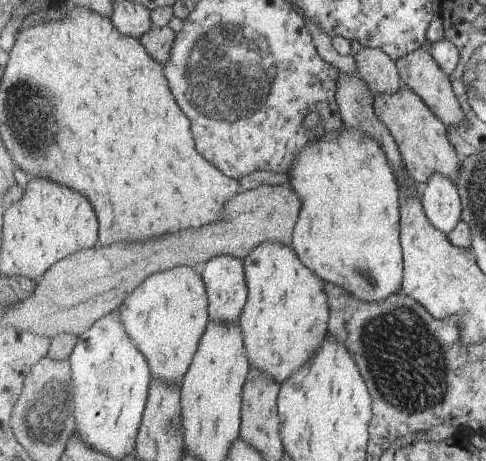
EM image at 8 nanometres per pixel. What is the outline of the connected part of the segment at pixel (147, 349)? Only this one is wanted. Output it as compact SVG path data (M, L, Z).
M191 266L173 267L155 273L126 298L123 306L119 309L120 317L131 338L148 358L153 378L162 378L168 383L183 383L183 378L188 373L193 359L200 349L201 339L211 321L209 307L208 290L202 273L197 274Z

